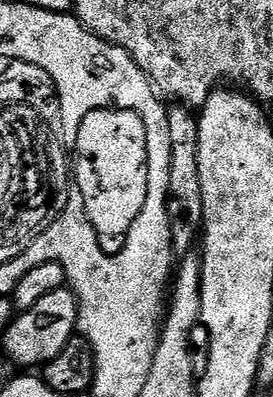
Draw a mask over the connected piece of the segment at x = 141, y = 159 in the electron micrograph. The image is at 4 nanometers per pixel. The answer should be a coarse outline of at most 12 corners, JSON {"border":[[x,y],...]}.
{"border":[[82,120],[74,184],[104,253],[145,206],[144,120]]}

